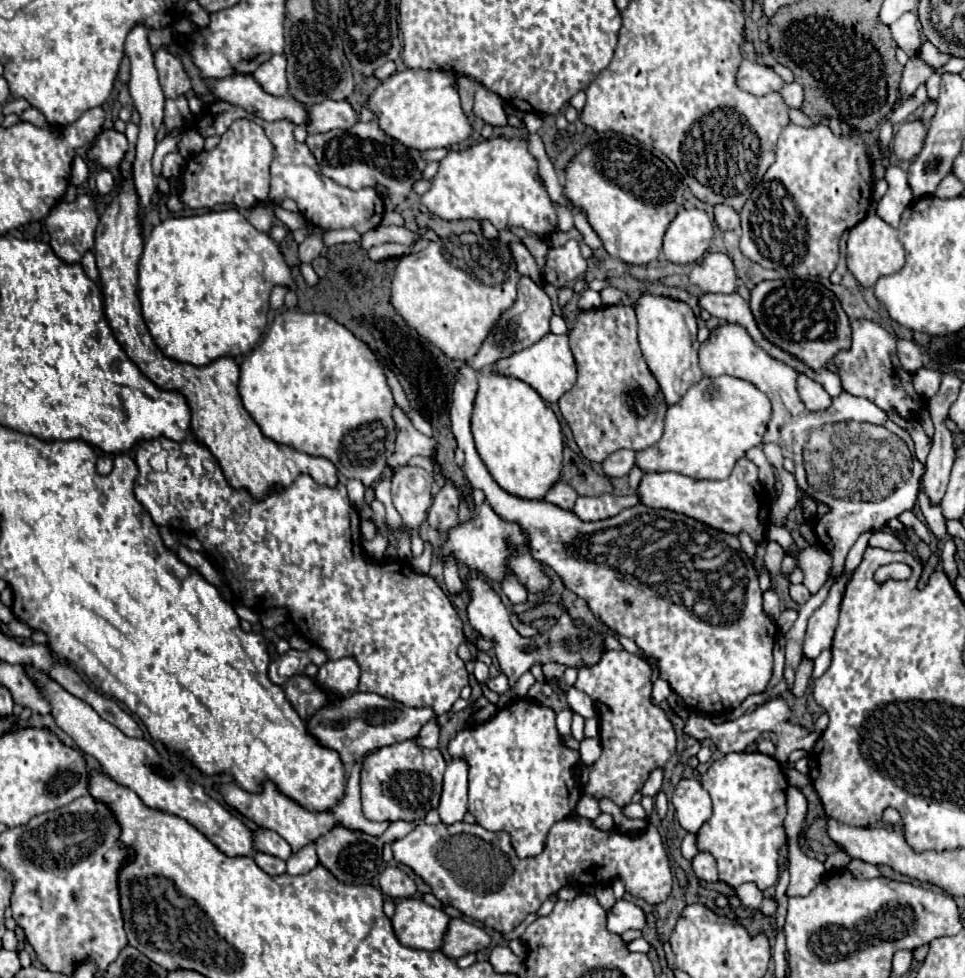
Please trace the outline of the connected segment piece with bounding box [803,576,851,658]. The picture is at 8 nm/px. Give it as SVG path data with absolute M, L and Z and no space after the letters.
M839 576L839 580L831 584L825 602L809 618L805 648L803 648L805 658L817 658L821 650L831 648L833 632L837 626L839 610L841 610L841 600L843 600L845 586L849 580L851 580L851 576Z

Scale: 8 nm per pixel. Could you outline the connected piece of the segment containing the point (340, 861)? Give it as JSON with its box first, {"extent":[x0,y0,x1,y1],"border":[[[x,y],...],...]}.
{"extent":[319,824,417,884],"border":[[[389,824],[389,828],[381,836],[369,836],[359,830],[345,830],[345,828],[335,828],[329,834],[325,834],[319,840],[319,862],[339,880],[345,884],[371,884],[381,868],[383,868],[383,848],[385,844],[393,844],[399,838],[405,838],[417,824]]]}

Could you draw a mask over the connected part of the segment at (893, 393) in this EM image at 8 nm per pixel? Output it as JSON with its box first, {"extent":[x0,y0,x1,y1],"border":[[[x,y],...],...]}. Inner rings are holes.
{"extent":[835,320,923,420],"border":[[[853,320],[853,344],[849,350],[839,352],[835,356],[835,364],[839,368],[839,376],[843,382],[843,390],[853,396],[863,396],[889,412],[891,408],[897,410],[905,420],[913,418],[923,408],[923,398],[913,390],[911,374],[901,370],[895,352],[895,338],[871,320]]]}

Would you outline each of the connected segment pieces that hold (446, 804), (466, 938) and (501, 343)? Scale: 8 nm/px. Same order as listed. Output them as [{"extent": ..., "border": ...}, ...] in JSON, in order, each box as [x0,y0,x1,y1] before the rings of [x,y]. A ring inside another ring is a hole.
[{"extent":[439,758,467,824],"border":[[[451,758],[443,778],[443,794],[439,802],[439,816],[443,824],[461,822],[467,812],[467,772],[465,758]]]},{"extent":[441,918,491,960],"border":[[[451,918],[449,926],[445,930],[443,936],[443,946],[441,952],[453,960],[469,954],[469,952],[477,952],[487,948],[491,942],[491,938],[487,936],[487,932],[475,924],[469,924],[461,918]]]},{"extent":[471,276,553,370],"border":[[[521,276],[519,284],[517,284],[517,300],[511,308],[507,308],[499,320],[495,322],[495,326],[491,328],[489,336],[485,338],[481,350],[477,352],[477,360],[473,358],[471,366],[475,370],[481,370],[485,366],[493,366],[497,360],[511,356],[513,352],[519,352],[523,348],[533,346],[535,342],[539,342],[545,334],[549,334],[549,320],[553,316],[551,310],[551,300],[549,296],[543,292],[543,288],[533,282],[529,276]]]}]

